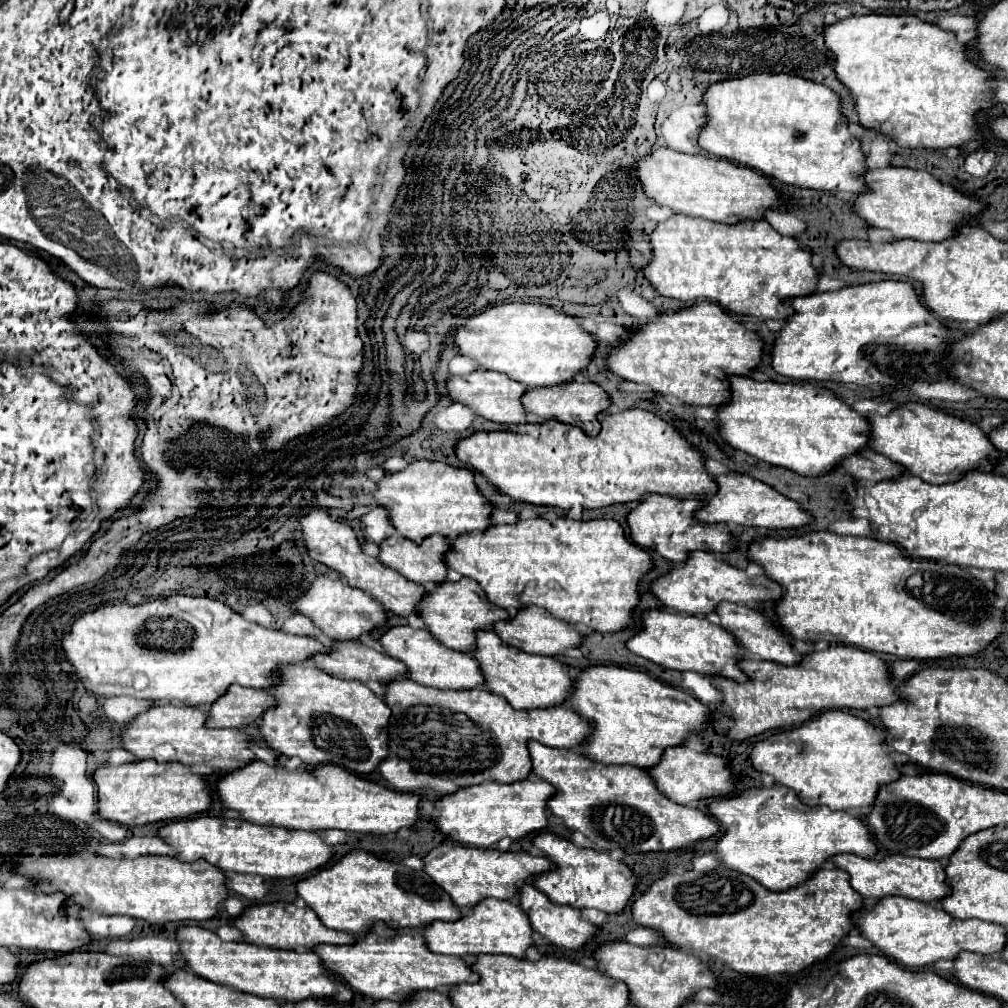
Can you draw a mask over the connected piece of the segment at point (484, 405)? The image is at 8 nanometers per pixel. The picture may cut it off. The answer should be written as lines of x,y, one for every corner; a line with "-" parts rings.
478,369
468,375
450,375
446,379
446,389
450,399
464,403
466,407
470,407
474,413
478,413
484,419
492,419
498,423
528,423
524,407
520,403
520,397
526,391
526,387
502,373

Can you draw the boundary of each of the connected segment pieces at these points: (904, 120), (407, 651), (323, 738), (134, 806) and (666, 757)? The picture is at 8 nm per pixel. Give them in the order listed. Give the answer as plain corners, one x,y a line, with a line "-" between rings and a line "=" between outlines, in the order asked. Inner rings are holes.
870,13
870,15
852,15
852,17
846,17
846,19
840,19
836,23
830,23
824,27
824,43
828,47
828,51
832,53
834,57
834,73
836,77
840,79
840,83
850,91
852,99
854,99
854,111
858,115
858,121
868,127
868,129
874,129
890,139
894,139
900,147
926,147
926,149
944,149
944,147
964,147
968,145
970,141
978,139
978,127
976,127
976,113
980,109
986,109
992,105
992,89
986,85
988,81
988,73
978,69
974,63
968,61
968,53
966,53
966,47
960,45
956,41
956,35
954,33
946,33
942,31
940,27
932,25
932,23
926,23
926,21
920,21
918,17
914,15
876,15
876,13
=
396,625
396,627
388,627
380,633
380,645
384,647
384,651
402,661
406,665
406,679
412,679
416,683
422,685
430,685
430,687
438,687
438,689
474,689
474,687
482,687
482,673
478,669
476,659
470,653
460,653
454,649
444,647
442,643
438,643
426,629
414,629
410,625
=
278,665
278,671
274,671
276,683
272,683
266,691
274,697
276,705
266,709
260,717
258,731
268,743
270,749
282,755
298,755
308,765
342,765
344,769
352,773
370,773
378,767
378,763
388,757
388,735
386,735
386,723
390,717
388,705
378,699
366,685
354,681
354,679
338,679
328,675
322,669
316,667
298,667
298,665
=
140,759
118,767
104,765
96,769
92,777
98,785
98,815
106,821
114,821
126,827
170,819
188,819
210,807
210,791
206,781
180,763
=
686,745
668,747
662,753
660,763
650,767
650,771
646,771
646,773
650,773
656,787
666,797
670,797
674,803
680,803
680,805
688,805
690,801
698,801
698,799
706,799
706,797
728,795
732,791
732,775
728,771
726,763
718,755
696,753
696,751
688,749

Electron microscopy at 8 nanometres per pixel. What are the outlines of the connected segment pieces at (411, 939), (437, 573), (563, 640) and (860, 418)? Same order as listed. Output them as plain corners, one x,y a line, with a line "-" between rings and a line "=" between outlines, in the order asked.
374,923
368,933
360,935
356,939
356,943
352,945
318,945
314,947
314,953
320,955
322,963
336,975
340,975
354,991
360,991
368,997
374,999
390,999
390,1001
404,1001
412,991
420,991
420,989
446,989
450,985
458,985
458,983
474,983
478,981
478,975
470,971
470,967
458,959
458,957
448,957
448,955
440,955
440,953
432,953
430,949
426,949
424,945
424,937
422,933
416,929
394,929
388,927
386,923
=
390,535
378,547
378,561
414,583
440,583
446,579
442,553
448,549
448,541
442,535
432,535
430,539
422,539
422,543
=
522,607
522,611
516,611
516,615
494,623
494,631
504,643
520,647
526,653
538,653
538,655
560,655
570,647
578,647
584,637
570,623
554,619
548,611
540,607
=
728,375
728,381
730,381
730,401
716,407
716,423
718,435
738,451
744,451
772,465
792,469
798,475
816,477
836,467
842,459
846,459
854,451
860,451
868,445
870,427
864,415
858,415
854,409
850,409
830,389
808,383
796,385
776,381
754,381
752,377
742,375

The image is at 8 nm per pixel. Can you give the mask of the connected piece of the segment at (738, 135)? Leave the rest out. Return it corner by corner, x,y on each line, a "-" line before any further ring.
762,71
710,83
702,95
702,105
706,107
706,125
698,135
698,145
710,155
746,165
770,179
794,187
816,191
840,189
848,193
860,193
864,189
860,175
866,167
860,141
848,131
848,119
844,121
838,109
838,95
826,85
802,79
800,75

